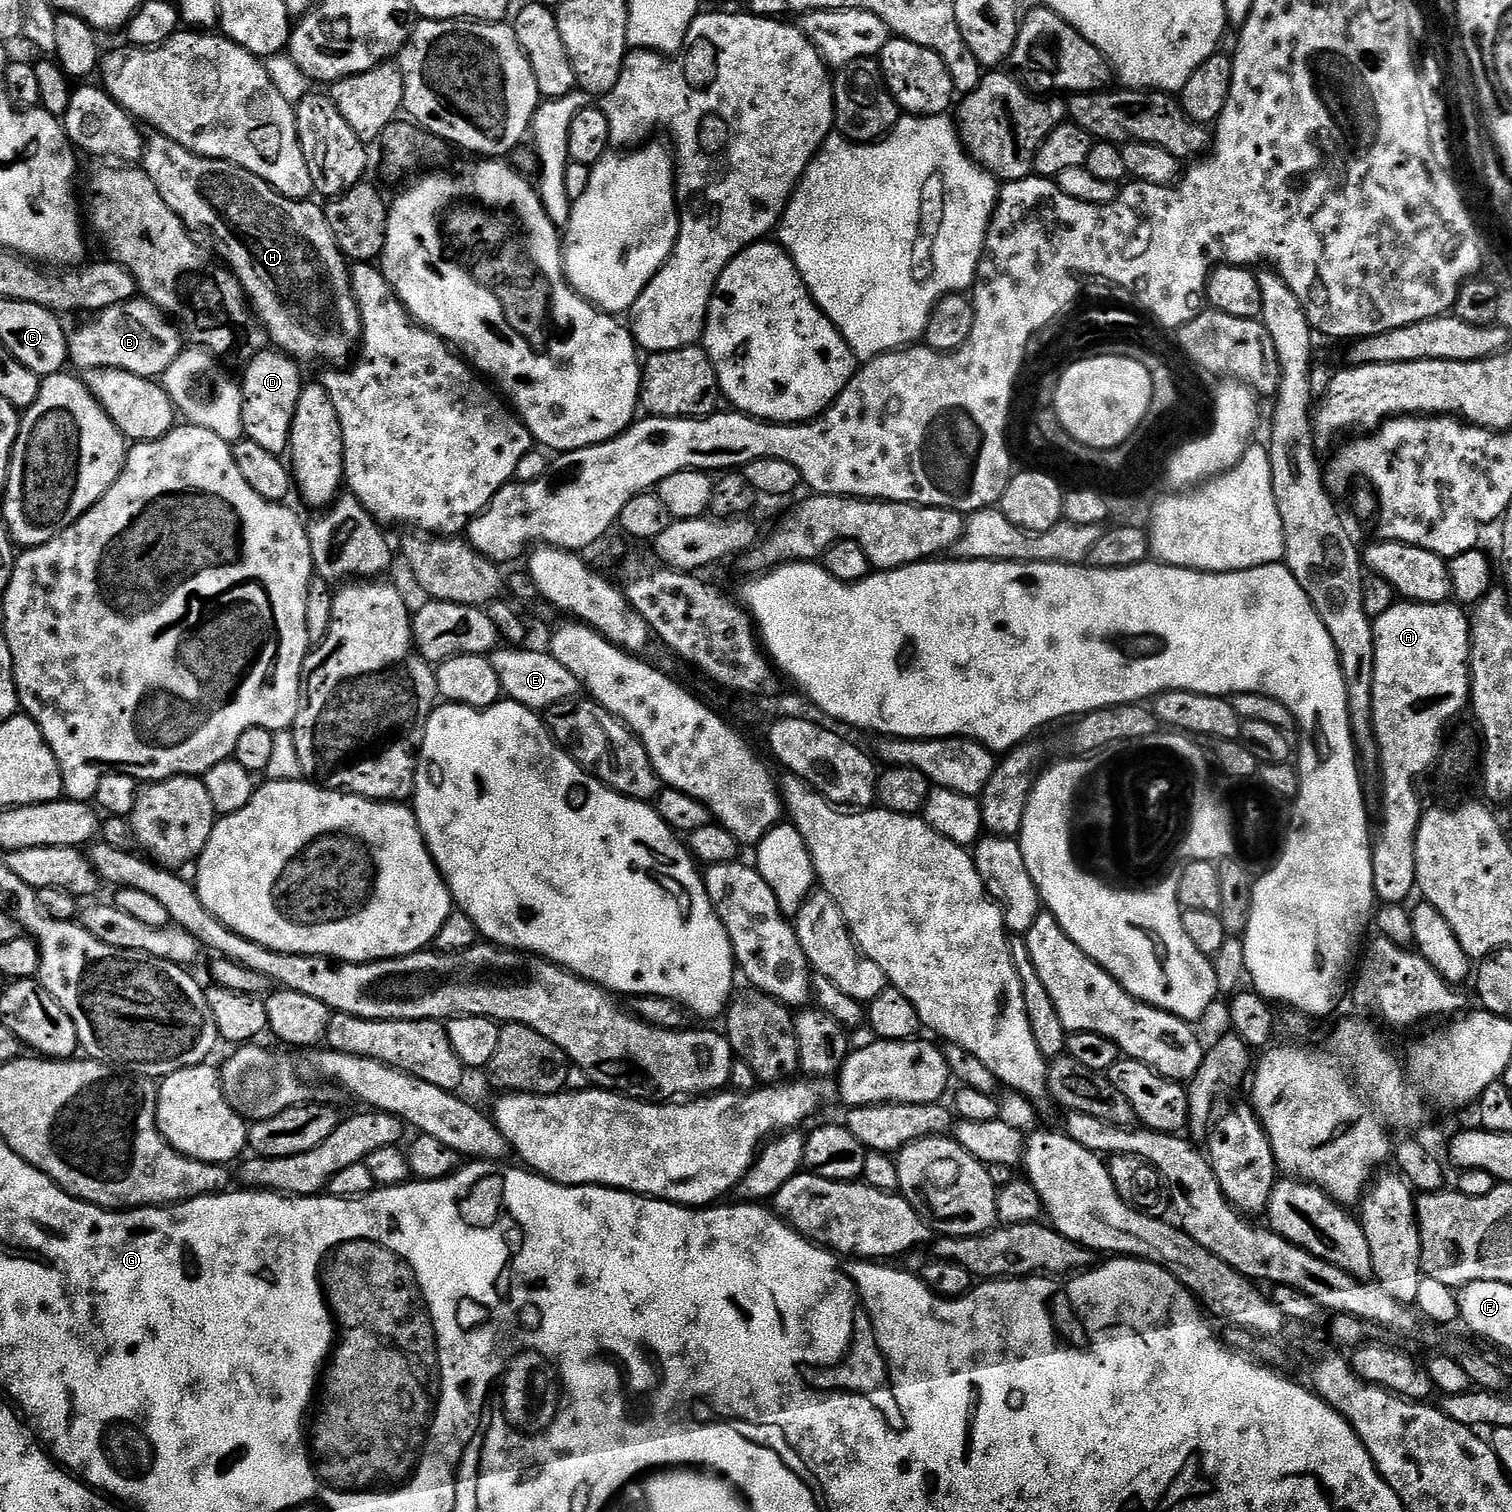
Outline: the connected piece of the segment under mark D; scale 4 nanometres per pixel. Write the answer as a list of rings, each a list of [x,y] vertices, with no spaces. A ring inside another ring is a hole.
[[[279,350],[257,352],[251,360],[252,365],[245,370],[242,379],[244,434],[247,439],[258,442],[258,446],[270,450],[270,454],[283,457],[289,451],[292,439],[292,423],[302,387],[301,365]]]

